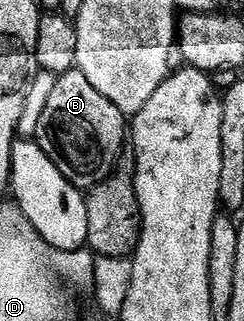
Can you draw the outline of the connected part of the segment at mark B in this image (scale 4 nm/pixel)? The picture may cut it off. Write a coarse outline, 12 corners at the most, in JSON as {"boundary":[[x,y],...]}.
{"boundary":[[81,70],[57,77],[34,141],[87,192],[116,169],[126,115]]}

